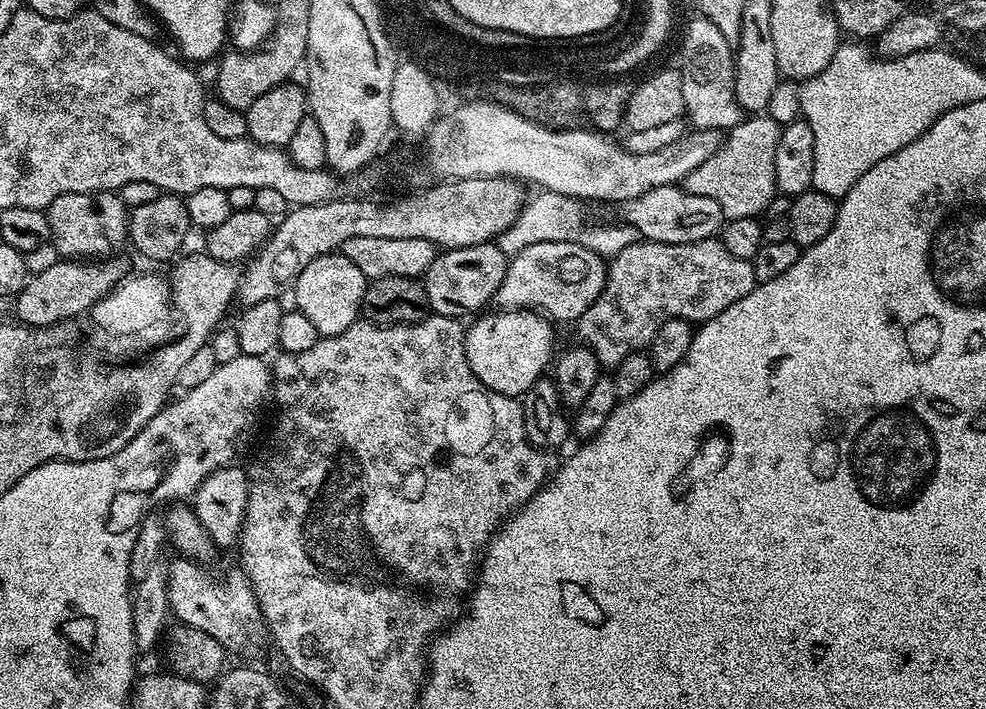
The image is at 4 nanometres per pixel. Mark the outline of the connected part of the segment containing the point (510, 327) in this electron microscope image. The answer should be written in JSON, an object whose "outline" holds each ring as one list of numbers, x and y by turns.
{"outline":[[496,310,493,316,481,315,465,331,464,349,470,370,490,390,517,398,545,375,544,367,553,359,553,325,535,310]]}

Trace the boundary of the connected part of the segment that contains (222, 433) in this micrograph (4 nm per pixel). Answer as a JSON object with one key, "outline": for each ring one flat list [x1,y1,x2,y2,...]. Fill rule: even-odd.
{"outline":[[241,353,238,358,231,359,230,362,217,365,216,369,208,376,208,379,202,384,189,389,180,400,174,400,170,403,164,405,160,412,150,420,150,422,144,427,142,427,136,435,132,437,131,440,125,441,123,447,117,449,116,451,106,454,106,457,110,460,128,460,128,452,144,452,144,460,152,460,152,476,144,476,144,488,153,495,157,496,160,500,172,500,174,498,186,498,193,497,196,493,197,487,201,484,205,478,213,472,213,470,227,467,233,460,231,460,238,452,240,444,244,440,244,434,248,433,256,418,256,410,259,408,264,396,267,397,269,390,271,389,271,373,269,365,261,357,258,356,248,356],[168,412,184,412,184,420,176,420,176,428,168,428,168,436,176,436,176,444,168,444,168,436,152,436,152,428,160,428,160,420,168,420],[160,444,168,444,168,452,160,452]]}

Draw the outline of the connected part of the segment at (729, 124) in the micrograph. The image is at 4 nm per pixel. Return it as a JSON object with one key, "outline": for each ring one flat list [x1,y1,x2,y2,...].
{"outline":[[703,18,695,24,692,35,687,36,687,41,689,43,684,48,684,68,681,76,685,80,682,94,687,123,692,123,691,127,696,130,731,130,742,119,739,111,732,112,736,82,733,45,724,37,722,30,718,30,718,26]]}

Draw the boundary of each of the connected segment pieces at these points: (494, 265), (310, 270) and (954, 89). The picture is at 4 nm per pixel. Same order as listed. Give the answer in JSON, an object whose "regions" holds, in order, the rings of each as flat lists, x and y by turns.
{"regions":[[[495,242,441,251,422,277,429,309,437,316,453,318,464,318,467,312,484,310,479,308,491,305,498,286,502,286,508,261,509,257]],[[327,254,313,258,296,277,295,307,319,330,321,337,342,334,350,325,357,323,364,303,366,281,362,270,342,254]],[[841,43,826,70,803,85,800,97,803,119,808,121,814,134,812,188,833,198,847,192,875,164,902,150,902,146,914,142,941,113,954,110,957,105,964,104,964,98,968,98,968,72,962,72,962,58,959,55,929,50,896,59,876,58,872,61,860,44,863,43]]]}

